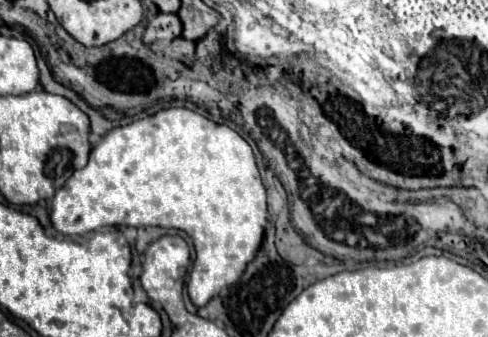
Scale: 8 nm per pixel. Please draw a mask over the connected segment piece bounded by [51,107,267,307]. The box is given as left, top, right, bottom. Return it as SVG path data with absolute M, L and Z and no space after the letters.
M173 107L163 109L159 113L155 113L151 116L144 118L137 118L136 120L125 125L125 127L116 127L111 129L109 133L105 133L103 141L95 145L95 149L91 149L91 155L89 155L89 163L75 171L67 183L55 193L53 197L53 211L51 211L51 223L57 231L61 231L63 235L69 237L82 236L89 231L95 231L99 227L105 226L129 226L129 227L142 227L144 225L157 226L157 227L173 227L173 229L181 229L185 231L187 235L193 237L193 243L195 243L195 251L197 251L197 259L195 259L192 270L189 273L187 291L189 291L189 297L193 301L195 307L203 307L207 305L209 299L217 297L221 289L225 287L231 287L247 269L247 265L255 259L257 255L257 249L263 241L263 227L267 223L267 195L265 195L265 187L263 187L263 181L261 181L261 175L259 175L259 169L257 169L257 163L255 163L255 157L253 157L253 151L251 151L251 145L231 127L227 125L219 125L219 123L213 123L211 119L191 111L185 107Z

